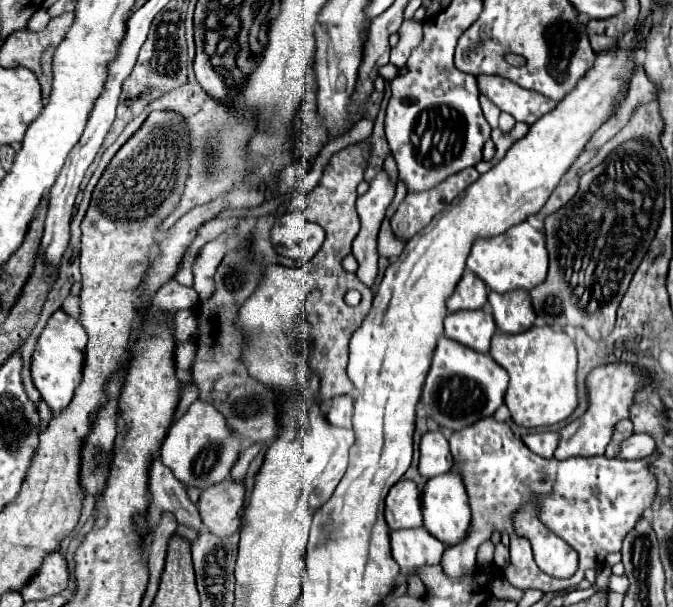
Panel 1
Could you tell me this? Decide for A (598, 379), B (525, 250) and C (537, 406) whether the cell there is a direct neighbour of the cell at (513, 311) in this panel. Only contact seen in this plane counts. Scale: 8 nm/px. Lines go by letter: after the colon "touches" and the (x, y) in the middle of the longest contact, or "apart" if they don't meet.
A: apart
B: touches (508, 290)
C: touches (513, 333)

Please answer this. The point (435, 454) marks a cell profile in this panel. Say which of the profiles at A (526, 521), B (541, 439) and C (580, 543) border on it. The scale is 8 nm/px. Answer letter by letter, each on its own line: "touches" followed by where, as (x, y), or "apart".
A: apart
B: apart
C: touches (449, 451)

